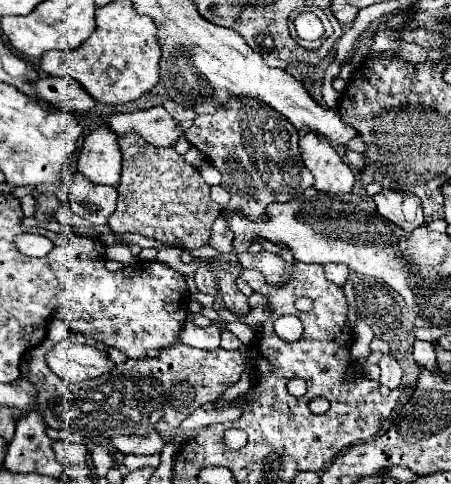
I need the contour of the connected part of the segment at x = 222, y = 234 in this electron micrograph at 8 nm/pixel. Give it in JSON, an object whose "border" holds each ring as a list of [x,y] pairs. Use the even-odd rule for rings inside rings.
{"border":[[[220,214],[220,216],[214,220],[214,226],[212,226],[210,246],[216,248],[220,254],[228,254],[234,251],[230,249],[233,240],[234,234],[228,230],[228,222],[224,222],[224,214]]]}

